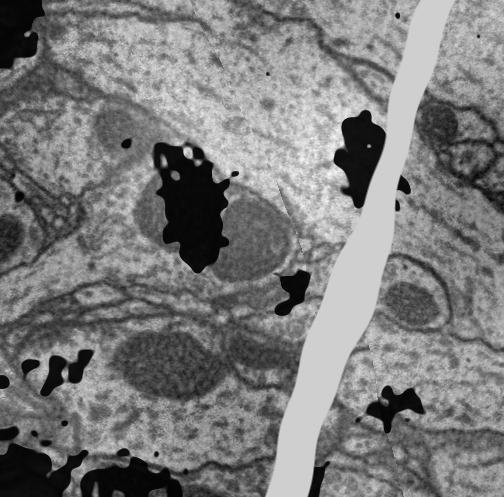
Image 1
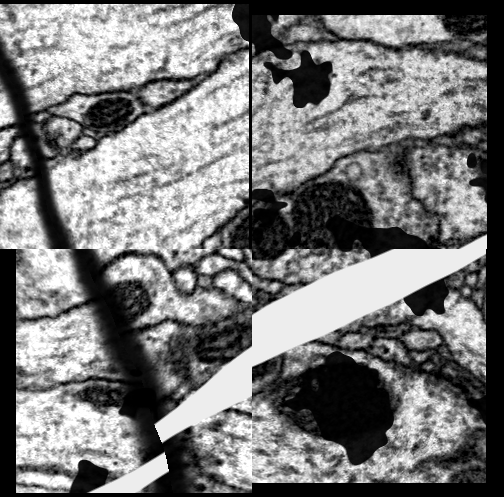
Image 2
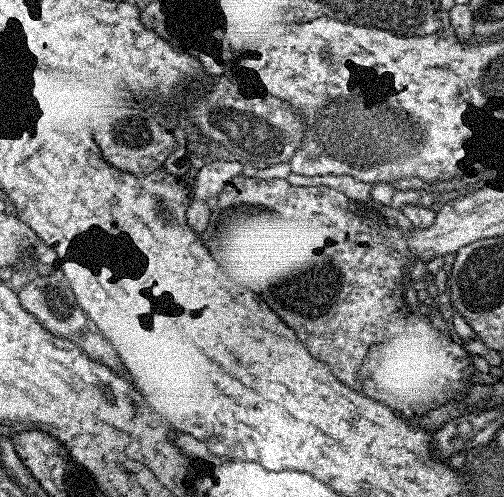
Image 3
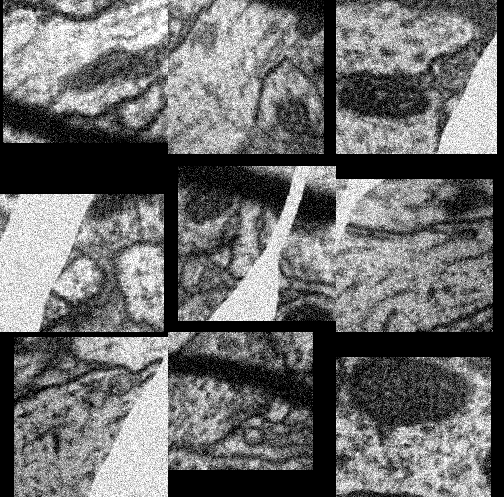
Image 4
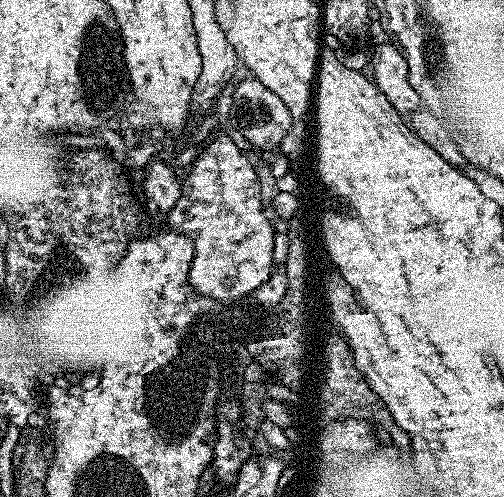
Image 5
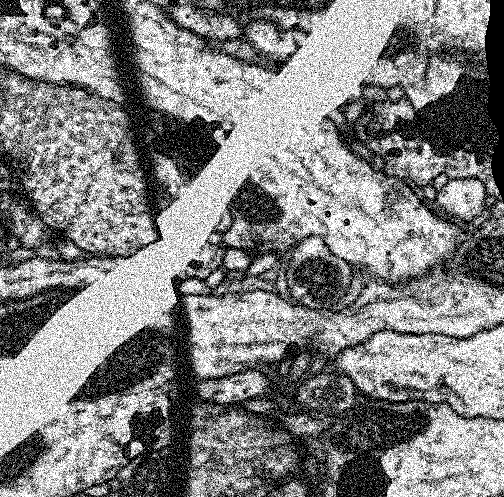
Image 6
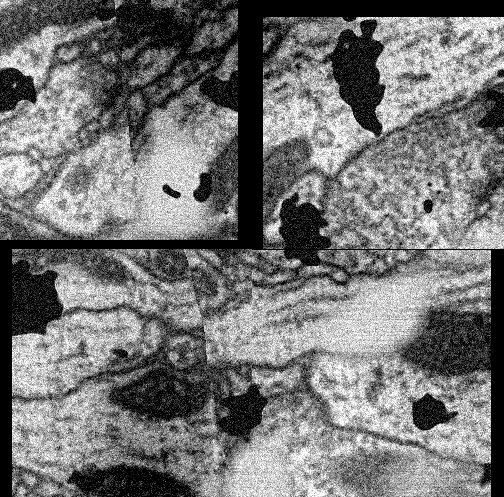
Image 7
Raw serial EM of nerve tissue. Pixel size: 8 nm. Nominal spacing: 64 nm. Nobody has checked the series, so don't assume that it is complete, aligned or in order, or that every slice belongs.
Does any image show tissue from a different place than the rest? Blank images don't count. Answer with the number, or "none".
none

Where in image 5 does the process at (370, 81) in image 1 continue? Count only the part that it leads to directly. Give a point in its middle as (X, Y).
(427, 127)

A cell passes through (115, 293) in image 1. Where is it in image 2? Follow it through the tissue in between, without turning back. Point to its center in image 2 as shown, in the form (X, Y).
(420, 340)

